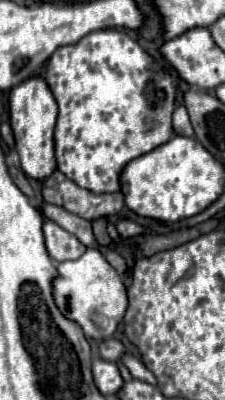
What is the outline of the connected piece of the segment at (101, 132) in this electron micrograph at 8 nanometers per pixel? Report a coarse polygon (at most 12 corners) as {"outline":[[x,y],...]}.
{"outline":[[128,33],[48,59],[58,169],[120,191],[170,141],[176,85]]}

